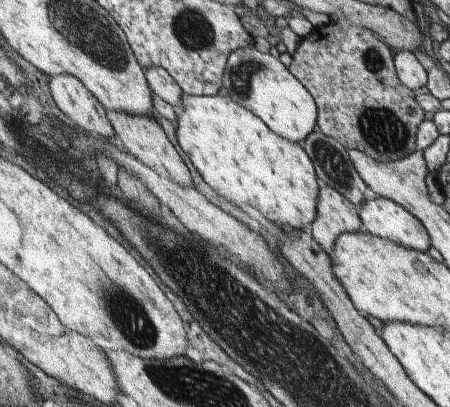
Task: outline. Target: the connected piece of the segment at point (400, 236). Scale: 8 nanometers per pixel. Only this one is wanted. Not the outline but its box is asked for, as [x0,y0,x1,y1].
[358,198,431,253]

